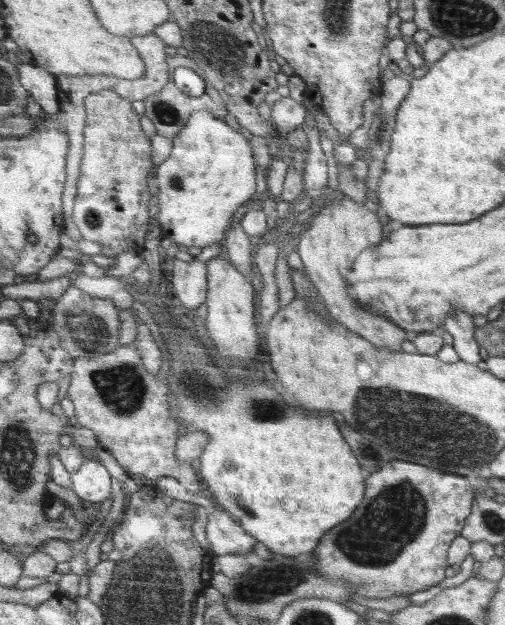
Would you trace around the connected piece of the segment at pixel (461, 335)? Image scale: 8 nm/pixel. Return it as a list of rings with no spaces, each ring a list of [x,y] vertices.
[[[454,310],[445,317],[444,329],[453,337],[452,346],[459,360],[474,366],[482,361],[479,356],[480,347],[474,337],[476,327],[472,314],[462,310]]]

